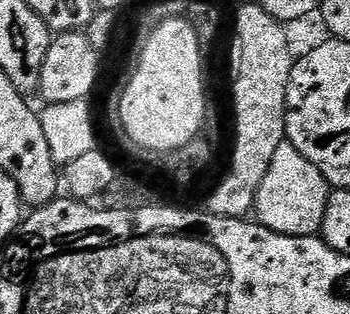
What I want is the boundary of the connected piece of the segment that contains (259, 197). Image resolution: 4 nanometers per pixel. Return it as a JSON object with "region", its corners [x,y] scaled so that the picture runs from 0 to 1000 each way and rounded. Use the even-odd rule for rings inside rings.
{"region":[[[811,452],[791,465],[791,490],[780,490],[780,516],[769,516],[769,541],[729,621],[726,672],[740,675],[737,710],[769,732],[800,739],[817,752],[897,752],[920,742],[923,697],[934,666],[934,637],[949,602],[934,570],[849,478],[837,462]]]}

